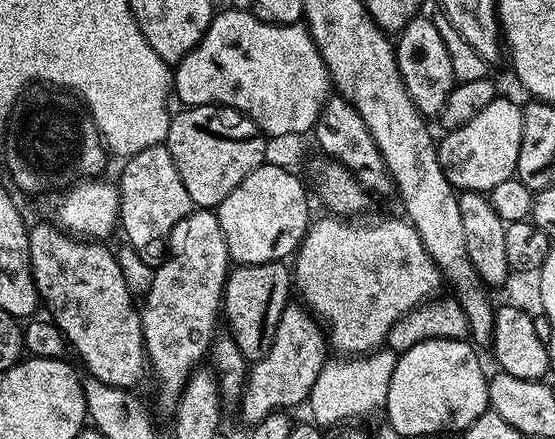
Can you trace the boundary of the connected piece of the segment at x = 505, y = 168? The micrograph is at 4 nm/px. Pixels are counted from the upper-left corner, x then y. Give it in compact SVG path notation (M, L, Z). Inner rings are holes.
M499 96L483 108L473 120L468 120L464 128L447 130L437 143L438 159L440 168L446 173L446 178L453 184L455 190L476 190L488 192L496 188L496 184L503 180L515 177L518 172L518 161L520 160L520 136L522 135L522 107L517 106L508 96Z

